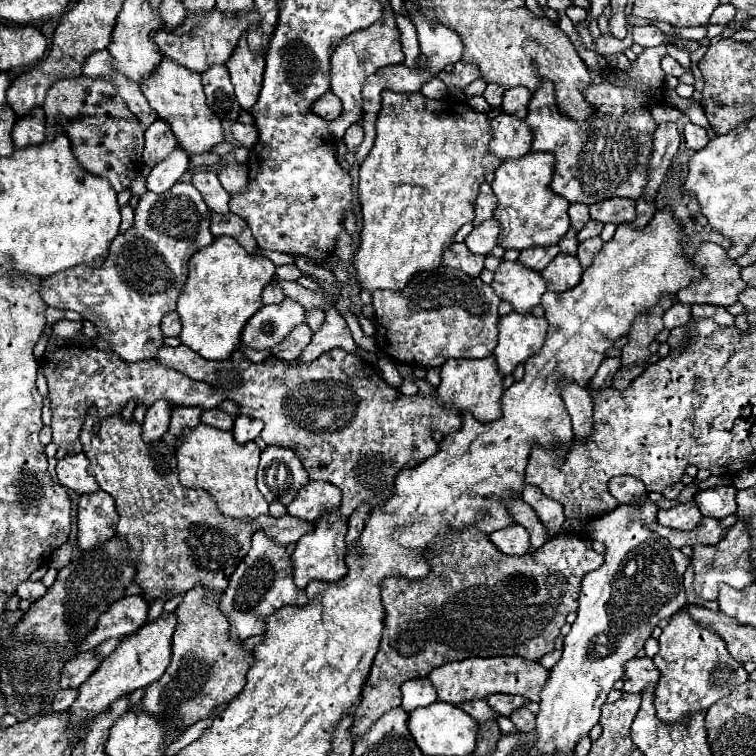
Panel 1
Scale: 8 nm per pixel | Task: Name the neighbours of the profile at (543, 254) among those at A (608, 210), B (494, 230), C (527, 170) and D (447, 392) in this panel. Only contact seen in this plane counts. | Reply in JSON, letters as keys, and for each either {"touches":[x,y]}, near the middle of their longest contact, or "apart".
{"A":"apart","B":"apart","C":{"touches":[538,246]},"D":"apart"}

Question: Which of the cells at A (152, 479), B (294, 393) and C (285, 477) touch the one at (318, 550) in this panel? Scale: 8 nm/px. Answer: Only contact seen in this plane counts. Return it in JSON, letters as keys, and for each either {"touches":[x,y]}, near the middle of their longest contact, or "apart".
{"A":{"touches":[305,533]},"B":{"touches":[343,514]},"C":"apart"}

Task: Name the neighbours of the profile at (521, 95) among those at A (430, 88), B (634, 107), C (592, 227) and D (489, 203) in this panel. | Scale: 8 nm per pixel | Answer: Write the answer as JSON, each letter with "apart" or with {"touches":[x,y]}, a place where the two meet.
{"A":"apart","B":{"touches":[527,105]},"C":"apart","D":"apart"}

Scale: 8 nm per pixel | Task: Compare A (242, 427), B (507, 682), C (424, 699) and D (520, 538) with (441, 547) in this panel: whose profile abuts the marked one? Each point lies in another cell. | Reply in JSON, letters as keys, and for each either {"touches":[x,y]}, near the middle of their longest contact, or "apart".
{"A":"apart","B":{"touches":[485,657]},"C":{"touches":[404,682]},"D":{"touches":[501,550]}}

